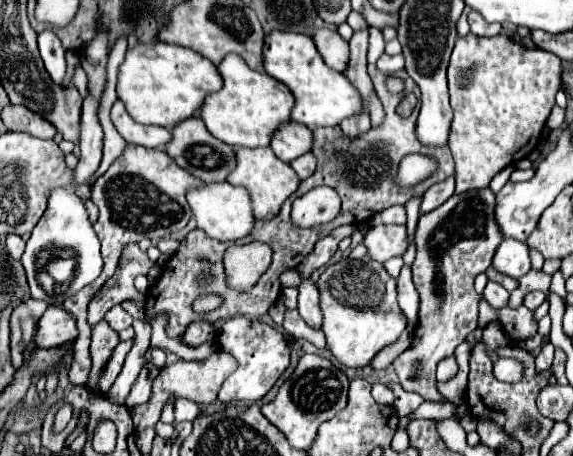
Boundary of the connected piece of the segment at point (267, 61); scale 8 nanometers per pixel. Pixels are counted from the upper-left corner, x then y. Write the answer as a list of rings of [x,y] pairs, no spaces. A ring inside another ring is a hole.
[[[272,32],[264,42],[264,68],[266,74],[284,82],[296,96],[292,120],[308,128],[338,126],[344,118],[360,114],[360,92],[344,78],[344,74],[328,68],[310,36],[294,32]]]

